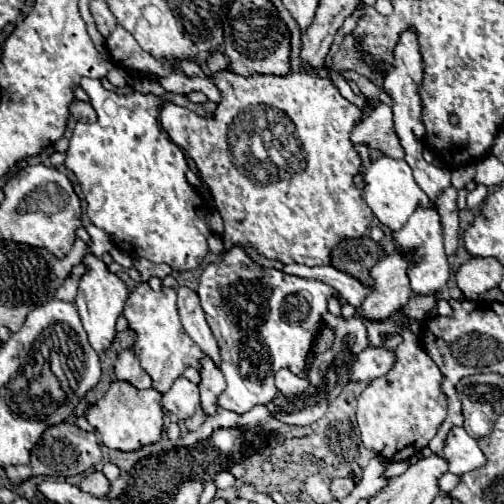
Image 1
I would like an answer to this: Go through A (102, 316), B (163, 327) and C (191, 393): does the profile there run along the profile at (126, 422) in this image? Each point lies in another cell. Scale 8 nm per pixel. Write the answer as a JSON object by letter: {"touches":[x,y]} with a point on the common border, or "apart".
{"A":"apart","B":{"touches":[156,389]},"C":{"touches":[161,402]}}

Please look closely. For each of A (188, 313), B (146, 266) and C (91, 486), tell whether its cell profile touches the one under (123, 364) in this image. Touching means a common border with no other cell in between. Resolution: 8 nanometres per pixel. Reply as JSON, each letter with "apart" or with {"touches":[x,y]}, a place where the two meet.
{"A":"apart","B":"apart","C":"apart"}

